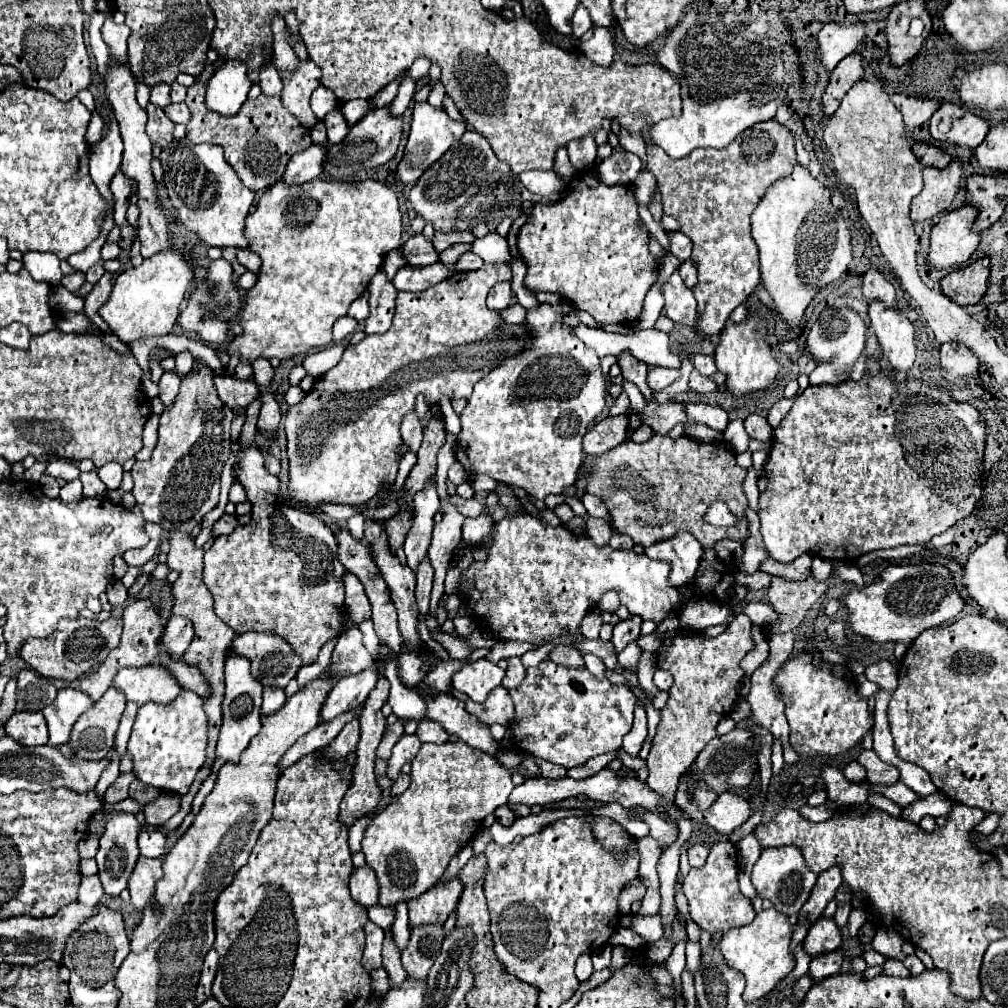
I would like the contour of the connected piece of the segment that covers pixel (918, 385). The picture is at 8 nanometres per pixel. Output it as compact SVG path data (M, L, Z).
M874 358L866 360L866 376L858 382L846 380L838 386L834 384L820 384L808 386L802 396L798 396L792 404L792 410L782 418L780 428L774 428L774 436L770 440L770 454L764 464L764 470L758 480L760 488L760 502L758 502L758 516L760 516L760 534L764 538L764 546L768 554L778 562L792 562L806 552L814 552L824 560L856 560L868 552L880 548L894 548L900 544L922 544L928 542L932 536L942 534L958 520L966 518L976 502L982 496L982 472L984 472L984 448L986 448L986 420L972 404L956 402L948 388L942 388L934 382L922 382L916 378L896 380L882 370L882 364Z

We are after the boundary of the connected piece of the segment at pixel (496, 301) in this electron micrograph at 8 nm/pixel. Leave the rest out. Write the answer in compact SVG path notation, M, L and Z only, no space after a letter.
M498 282L488 294L488 308L500 312L500 310L510 306L510 300L512 300L512 286L510 286L510 282Z

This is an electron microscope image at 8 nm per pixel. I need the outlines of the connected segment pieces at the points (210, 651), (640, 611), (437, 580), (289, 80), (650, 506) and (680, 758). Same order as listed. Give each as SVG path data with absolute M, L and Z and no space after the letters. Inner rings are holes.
M170 530L168 534L168 542L170 542L170 552L168 552L168 568L176 570L180 576L172 586L174 592L174 608L172 614L174 616L186 616L194 622L194 630L196 636L190 644L190 648L184 654L184 660L188 664L194 664L196 668L202 668L202 672L206 672L206 680L210 680L210 690L212 690L212 698L204 700L204 708L208 714L208 762L216 759L215 750L216 742L218 742L218 734L222 726L222 696L224 696L224 688L222 688L222 680L224 680L224 660L226 660L226 650L230 648L232 640L236 638L236 634L230 630L230 626L226 626L216 614L214 614L214 598L210 594L210 590L206 588L204 580L202 580L202 556L204 556L204 548L196 548L192 534L184 534L178 530Z
M520 514L496 524L488 560L474 562L462 574L460 584L474 578L474 588L468 594L468 608L476 616L476 622L482 622L486 630L502 636L502 640L540 642L546 638L560 638L562 634L578 634L578 624L582 618L608 590L616 590L620 602L630 610L630 614L638 614L644 620L662 622L668 616L678 614L682 610L680 590L668 582L668 574L670 564L664 560L652 560L646 554L636 554L634 550L614 550L608 544L596 546L584 532L576 534L568 526L544 526L530 514Z
M438 482L438 496L444 508L444 518L442 522L434 524L434 534L432 534L432 544L428 548L428 556L432 560L432 566L436 570L434 574L434 590L432 590L432 614L436 614L436 606L440 598L444 596L444 576L446 568L452 560L452 554L456 546L460 544L460 530L464 518L456 512L456 508L446 500L446 482Z
M300 60L296 72L282 74L282 104L306 128L312 128L316 124L316 116L310 108L310 94L320 86L320 74L320 68L312 60Z
M652 436L644 444L626 440L600 456L586 456L578 476L580 474L588 474L586 492L600 496L610 510L614 530L628 534L634 544L648 548L650 544L666 540L680 530L686 530L696 540L700 540L704 544L704 558L694 584L702 594L710 594L710 598L714 600L728 598L736 572L734 568L718 560L714 544L722 538L742 542L748 532L744 518L744 508L748 502L742 490L746 468L740 468L736 464L736 458L728 448L722 450L718 444L690 440L688 436L680 436L676 440L672 440L670 436ZM714 496L722 496L728 508L736 516L742 516L742 524L738 524L738 528L710 528L702 520L706 506L710 506L710 500L714 500Z
M738 614L732 624L728 624L728 628L718 636L718 638L706 638L704 634L694 634L694 636L686 636L686 634L676 634L672 638L666 638L664 644L658 648L656 652L656 660L658 666L668 670L674 676L674 684L670 688L670 698L666 702L666 706L662 708L662 720L658 724L658 732L654 738L654 746L650 750L648 756L648 786L658 792L662 796L662 804L668 804L670 800L674 800L674 792L678 788L678 780L680 776L686 772L686 768L690 768L690 764L696 760L696 756L700 754L700 750L716 736L716 724L722 716L728 716L732 706L738 700L738 682L744 676L744 670L740 666L742 658L754 648L754 640L752 640L752 622L746 614Z

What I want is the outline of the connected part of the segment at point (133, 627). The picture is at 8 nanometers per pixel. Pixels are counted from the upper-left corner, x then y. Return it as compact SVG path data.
M138 600L138 602L132 602L130 606L126 606L124 608L124 616L122 616L122 636L120 636L118 648L108 654L104 664L92 676L88 676L88 678L84 678L80 682L80 690L86 692L92 700L98 702L120 668L152 664L158 658L158 638L160 638L160 632L162 632L160 616L158 616L156 606L150 600Z

